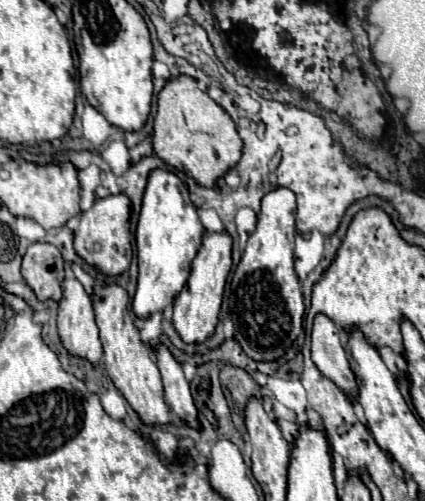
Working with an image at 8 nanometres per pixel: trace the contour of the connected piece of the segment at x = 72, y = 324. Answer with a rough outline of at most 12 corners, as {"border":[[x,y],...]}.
{"border":[[62,281],[58,333],[68,353],[100,363],[92,301]]}

